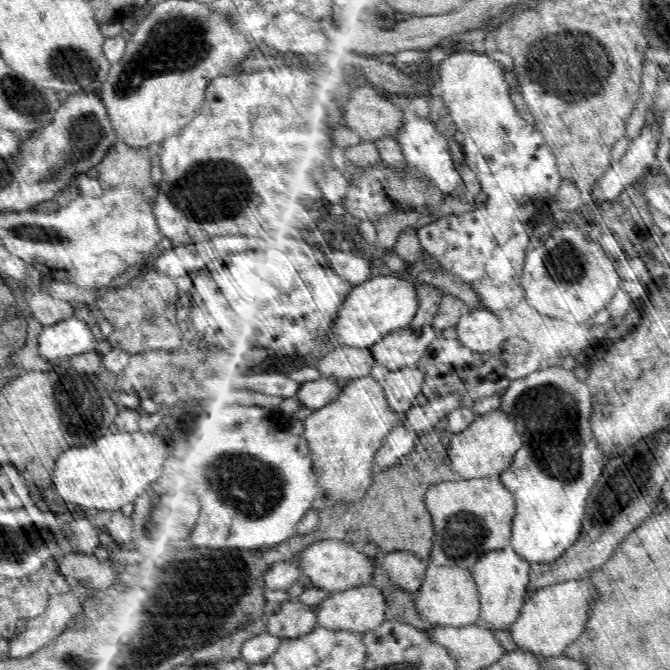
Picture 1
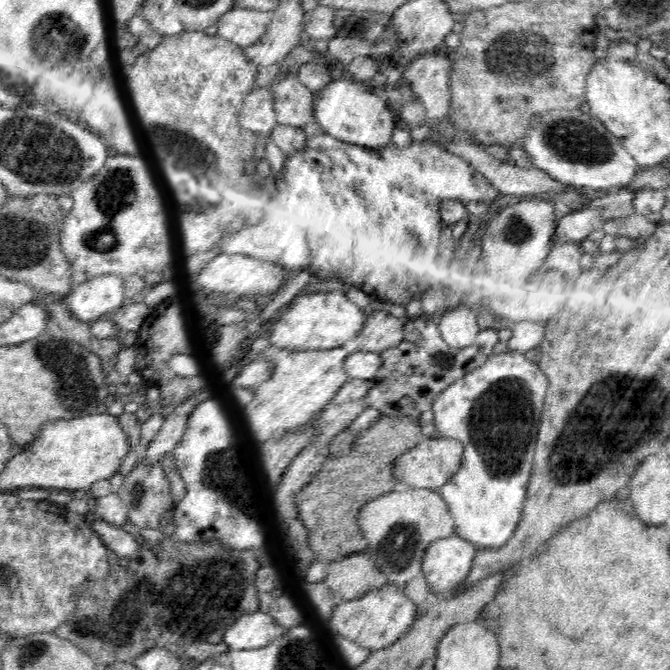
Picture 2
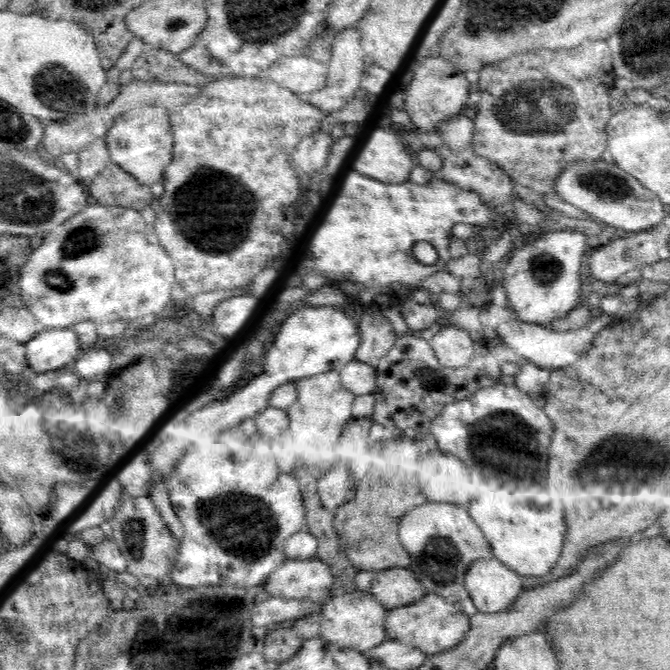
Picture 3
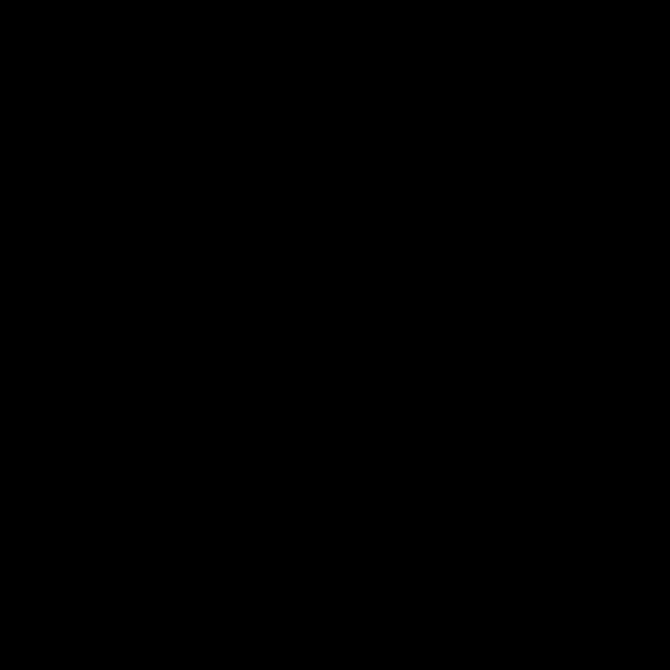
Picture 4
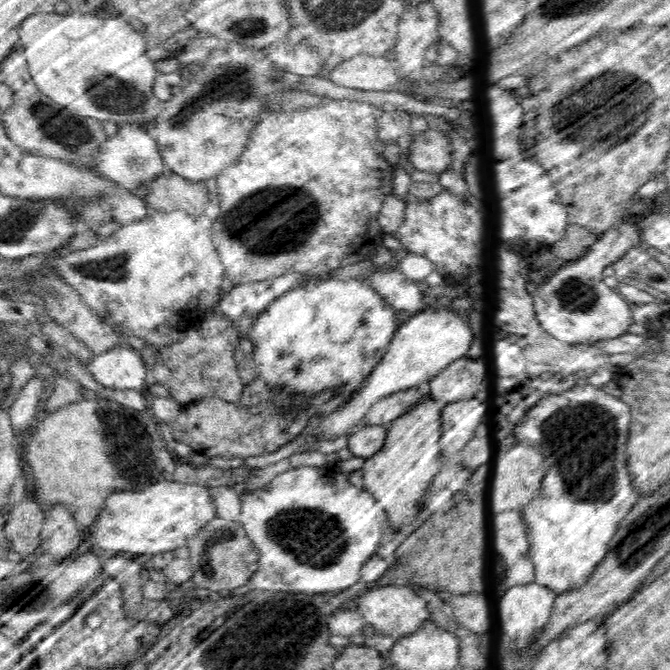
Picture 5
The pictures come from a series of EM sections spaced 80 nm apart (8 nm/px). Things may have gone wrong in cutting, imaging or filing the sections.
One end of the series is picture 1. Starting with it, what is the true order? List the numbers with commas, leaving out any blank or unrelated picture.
1, 5, 3, 2

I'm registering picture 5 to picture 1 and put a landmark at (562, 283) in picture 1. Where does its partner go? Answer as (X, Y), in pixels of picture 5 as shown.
(579, 317)

